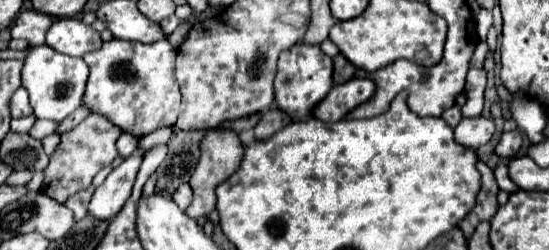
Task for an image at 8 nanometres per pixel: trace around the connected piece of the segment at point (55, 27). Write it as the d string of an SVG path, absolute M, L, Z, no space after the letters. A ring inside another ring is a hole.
M62 17L52 23L46 35L46 43L58 53L70 57L84 57L90 51L96 51L102 45L100 33L82 23L78 17Z

